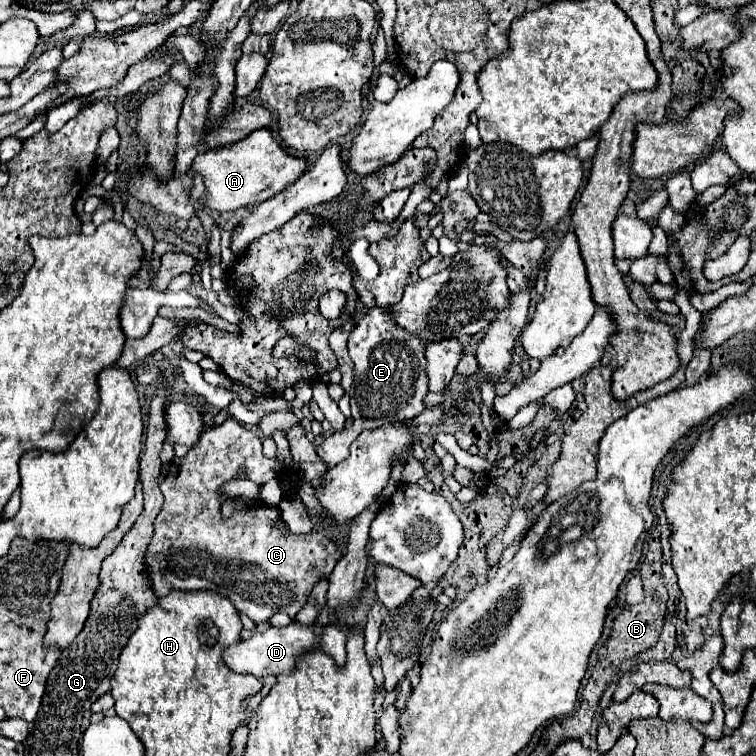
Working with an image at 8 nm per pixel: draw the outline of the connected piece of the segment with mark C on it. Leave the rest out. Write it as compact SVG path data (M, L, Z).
M233 417L207 429L201 443L185 457L171 459L159 483L167 509L161 509L157 515L155 533L145 551L145 571L149 571L153 593L165 597L171 589L213 589L231 599L237 611L249 615L255 623L269 621L275 613L295 617L307 603L317 579L331 575L341 553L323 533L277 533L273 521L279 513L271 505L253 505L247 511L223 519L217 489L225 481L239 477L241 469L245 471L243 477L267 483L283 471L283 463L267 459L255 431L243 427Z

